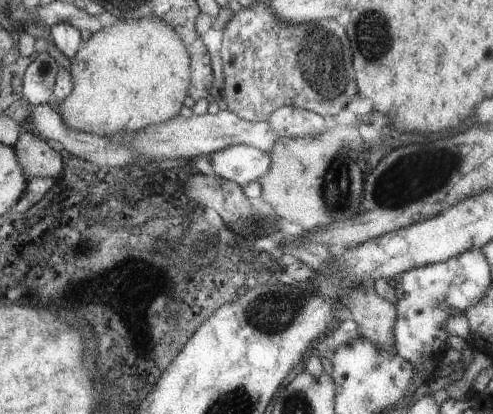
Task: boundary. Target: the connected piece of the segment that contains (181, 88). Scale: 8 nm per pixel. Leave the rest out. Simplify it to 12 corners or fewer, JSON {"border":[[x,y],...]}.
{"border":[[160,18],[72,59],[66,126],[121,137],[179,117],[190,54]]}

